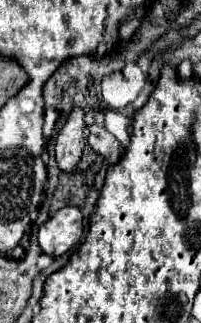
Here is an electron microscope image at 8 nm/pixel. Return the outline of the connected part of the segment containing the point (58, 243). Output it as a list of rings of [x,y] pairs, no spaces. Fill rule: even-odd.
[[[76,206],[60,208],[46,224],[40,226],[38,242],[40,242],[42,252],[54,258],[68,252],[82,238],[82,232],[84,232],[82,220],[84,216],[80,208]]]

